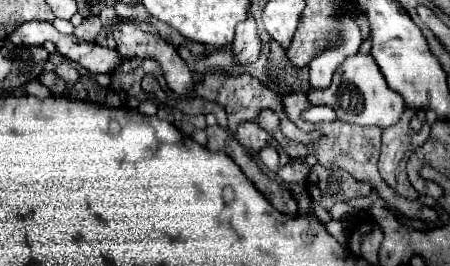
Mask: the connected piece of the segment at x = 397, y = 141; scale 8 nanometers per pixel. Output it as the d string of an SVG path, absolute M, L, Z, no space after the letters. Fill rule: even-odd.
M406 109L400 117L400 121L388 129L382 131L382 153L378 161L378 171L382 179L402 197L406 199L418 199L418 193L410 185L406 177L406 163L412 151L422 143L422 133L424 139L430 135L430 127L424 123L424 127L416 133L410 129L410 119L416 115L414 109Z

